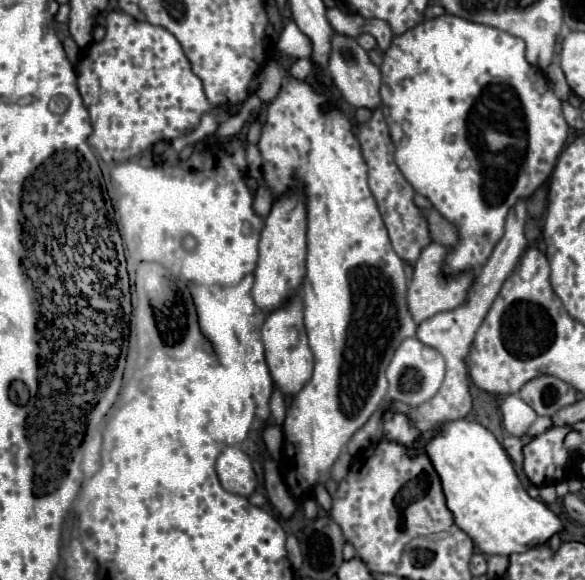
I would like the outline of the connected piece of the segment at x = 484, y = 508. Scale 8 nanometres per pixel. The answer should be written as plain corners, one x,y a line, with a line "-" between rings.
392,405
382,413
382,435
386,441
400,443
408,457
416,457
422,451
428,455
434,471
440,477
446,507
454,515
454,523
466,531
478,549
486,555
510,555
520,553
526,547
548,541
562,529
562,521
538,499
532,499
520,483
510,457
496,437
474,421
446,421
434,435
420,447
414,447
422,439
422,431
406,415

